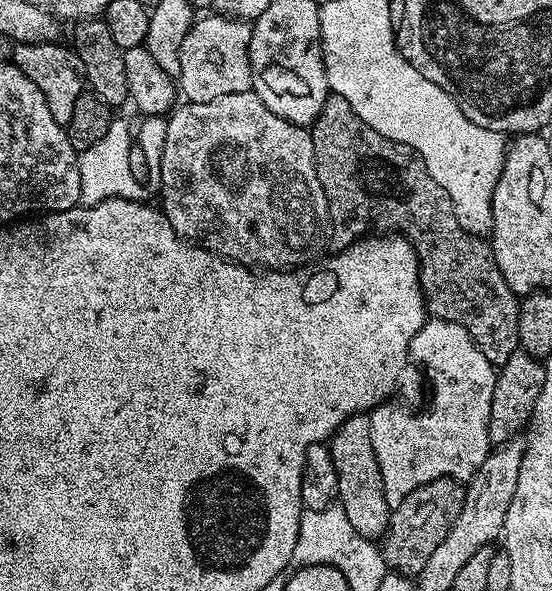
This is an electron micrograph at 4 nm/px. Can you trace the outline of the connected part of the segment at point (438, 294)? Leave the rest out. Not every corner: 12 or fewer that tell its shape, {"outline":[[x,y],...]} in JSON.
{"outline":[[329,94],[310,130],[335,246],[403,235],[427,314],[497,369],[520,299],[410,145]]}

